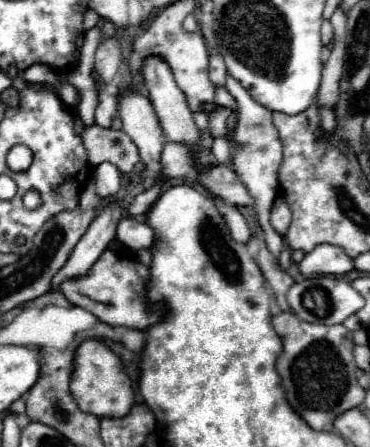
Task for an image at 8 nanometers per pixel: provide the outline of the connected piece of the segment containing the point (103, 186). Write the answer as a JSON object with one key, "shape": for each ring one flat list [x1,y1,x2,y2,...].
{"shape":[[100,163,94,169,94,181,96,181,96,191,100,197,116,195,120,189,120,171,112,163]]}

